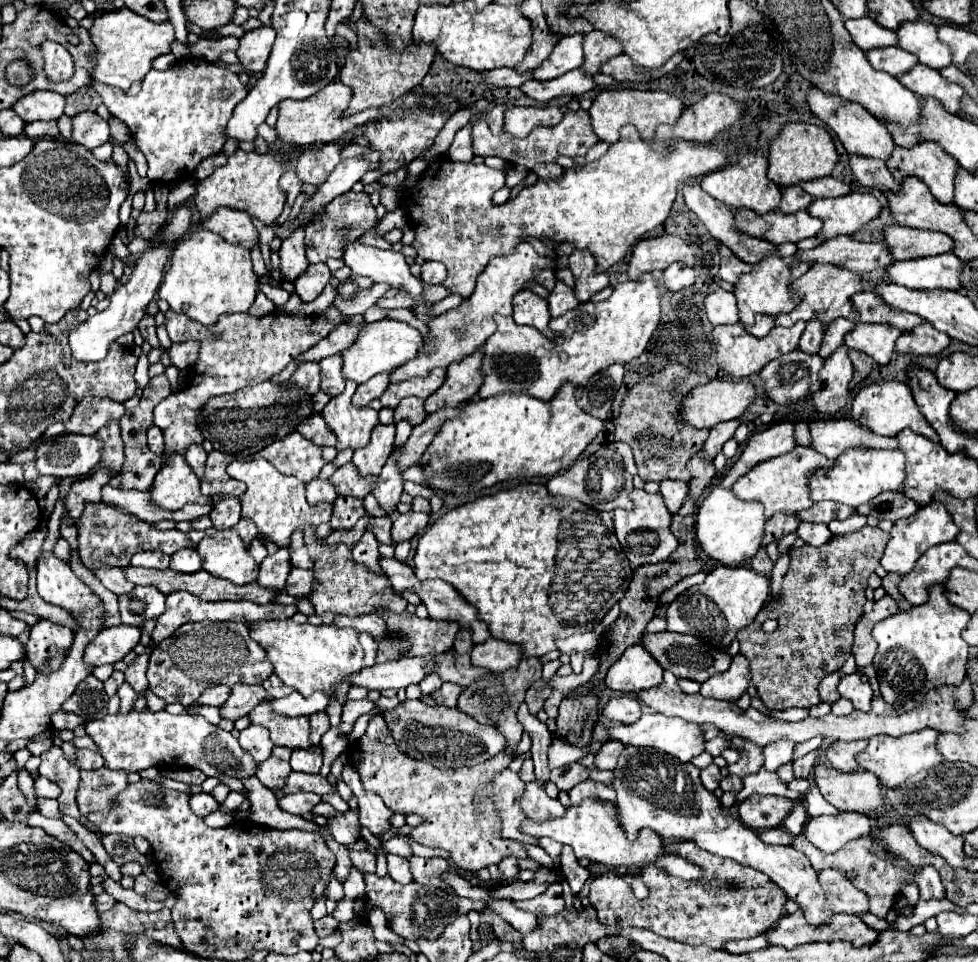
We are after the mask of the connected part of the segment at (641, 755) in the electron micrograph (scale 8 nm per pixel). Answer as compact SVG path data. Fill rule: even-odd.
M624 746L618 766L614 770L612 788L616 790L618 822L630 840L636 840L642 828L650 828L664 840L690 840L706 852L730 858L742 866L764 872L776 886L780 886L790 900L800 904L808 922L820 924L834 914L826 910L826 896L818 876L802 852L792 846L768 846L752 828L732 816L714 792L708 792L700 782L700 770L692 764L682 764L674 756L654 752L652 748ZM678 776L678 792L676 792ZM644 778L644 784L638 784Z

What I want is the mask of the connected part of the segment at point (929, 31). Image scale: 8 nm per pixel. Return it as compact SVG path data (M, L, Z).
M914 20L914 22L906 22L898 32L898 44L916 54L920 64L926 64L928 68L934 70L942 70L952 62L952 54L950 48L946 44L942 44L936 36L936 26L924 20Z

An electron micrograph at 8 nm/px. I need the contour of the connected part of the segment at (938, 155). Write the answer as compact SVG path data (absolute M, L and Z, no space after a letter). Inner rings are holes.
M922 142L910 150L896 146L886 166L898 184L906 176L916 176L930 188L936 200L942 204L952 204L954 174L958 164L952 156L946 156L938 144Z

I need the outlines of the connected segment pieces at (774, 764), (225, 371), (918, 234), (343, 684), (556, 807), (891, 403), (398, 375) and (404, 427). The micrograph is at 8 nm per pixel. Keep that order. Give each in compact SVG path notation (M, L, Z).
M778 740L774 744L768 744L762 754L764 754L764 768L774 772L778 770L782 764L788 764L792 758L792 750L794 750L794 742L790 740Z
M168 310L164 316L164 326L172 342L186 342L190 338L196 338L202 344L198 362L190 370L190 384L184 390L170 394L154 408L154 424L162 430L166 442L162 454L164 462L170 454L184 454L190 444L202 444L204 438L198 432L196 418L208 398L238 392L246 386L260 384L262 380L280 374L294 356L306 352L330 330L334 330L334 324L324 314L296 316L272 312L260 318L250 314L222 314L218 324L214 326L204 326L172 310Z
M898 224L884 228L884 242L896 260L936 256L952 250L952 238L942 232L916 230Z
M292 620L274 622L254 622L248 624L252 640L256 640L268 654L274 674L288 686L296 688L302 696L310 696L314 690L330 690L332 698L346 702L346 692L350 684L344 680L348 674L358 672L364 664L364 652L358 642L358 634L352 628L338 626L312 626L308 622L296 624Z
M536 782L526 784L526 792L524 792L520 804L522 804L526 816L532 820L550 820L550 818L564 816L564 812L566 812L566 808L558 800L552 800Z
M880 380L874 384L864 386L854 402L852 402L852 416L858 424L870 428L874 434L880 436L896 436L898 432L902 432L904 428L914 430L916 434L926 436L932 442L940 442L936 430L926 422L926 418L920 414L920 408L916 406L910 388L904 382L896 382L896 380Z
M522 242L514 254L510 256L496 256L488 262L488 268L478 276L476 290L470 298L466 298L456 310L448 310L446 314L434 318L428 328L428 342L422 344L418 356L402 364L402 368L394 368L390 372L390 384L404 382L414 376L428 376L434 368L448 368L452 362L458 362L462 356L470 356L478 346L484 344L484 338L494 334L494 314L512 316L512 296L526 288L532 280L534 268L550 268L552 260L536 254L536 250Z
M406 420L398 422L398 424L396 424L396 442L394 442L394 446L396 446L396 448L402 446L402 444L408 440L410 432L412 432L412 426L410 426Z

